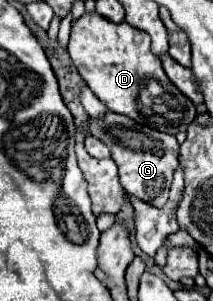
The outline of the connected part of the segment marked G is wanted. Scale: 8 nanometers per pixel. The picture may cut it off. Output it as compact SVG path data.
M107 111L105 117L99 121L91 119L89 131L97 139L101 139L107 147L111 147L111 151L113 151L111 157L119 165L121 185L129 195L133 195L149 205L155 205L155 207L163 207L167 203L173 173L179 165L179 143L173 135L161 133L151 127L143 127L141 123L137 123L125 115L113 113L113 111Z

